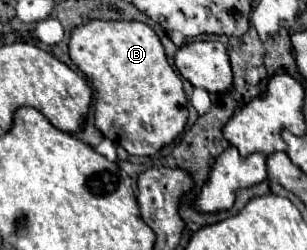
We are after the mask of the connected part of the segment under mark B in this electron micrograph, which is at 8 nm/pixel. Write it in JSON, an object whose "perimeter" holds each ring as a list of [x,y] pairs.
{"perimeter":[[[91,20],[79,28],[73,30],[71,34],[71,40],[69,40],[69,56],[71,60],[75,62],[75,66],[85,74],[85,78],[93,84],[95,88],[95,126],[103,132],[105,138],[113,140],[115,144],[123,146],[129,154],[133,156],[153,156],[155,152],[159,152],[165,144],[171,144],[185,128],[187,124],[187,96],[185,96],[185,90],[183,90],[183,82],[181,78],[175,74],[175,70],[169,66],[167,62],[167,56],[165,56],[165,50],[163,50],[163,44],[159,40],[159,36],[143,22],[127,22],[127,20],[117,20],[117,22],[105,22],[105,20]]]}

